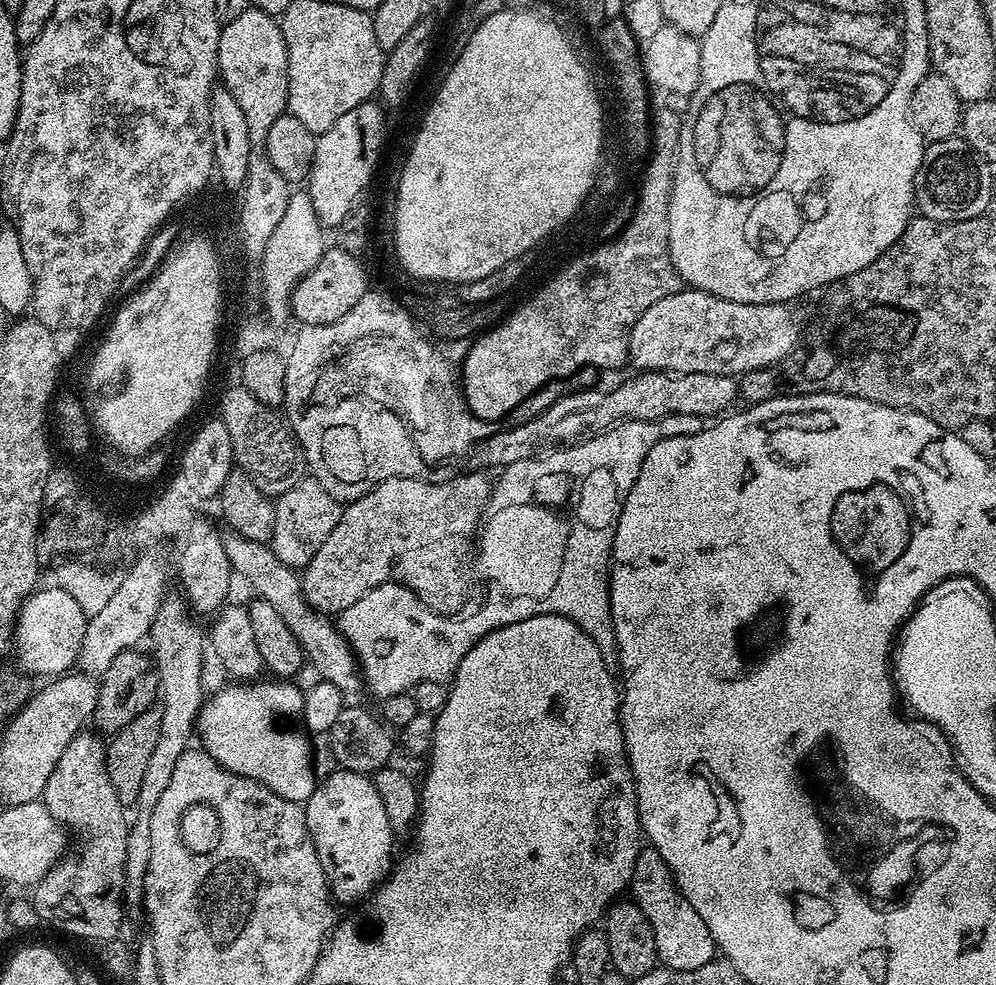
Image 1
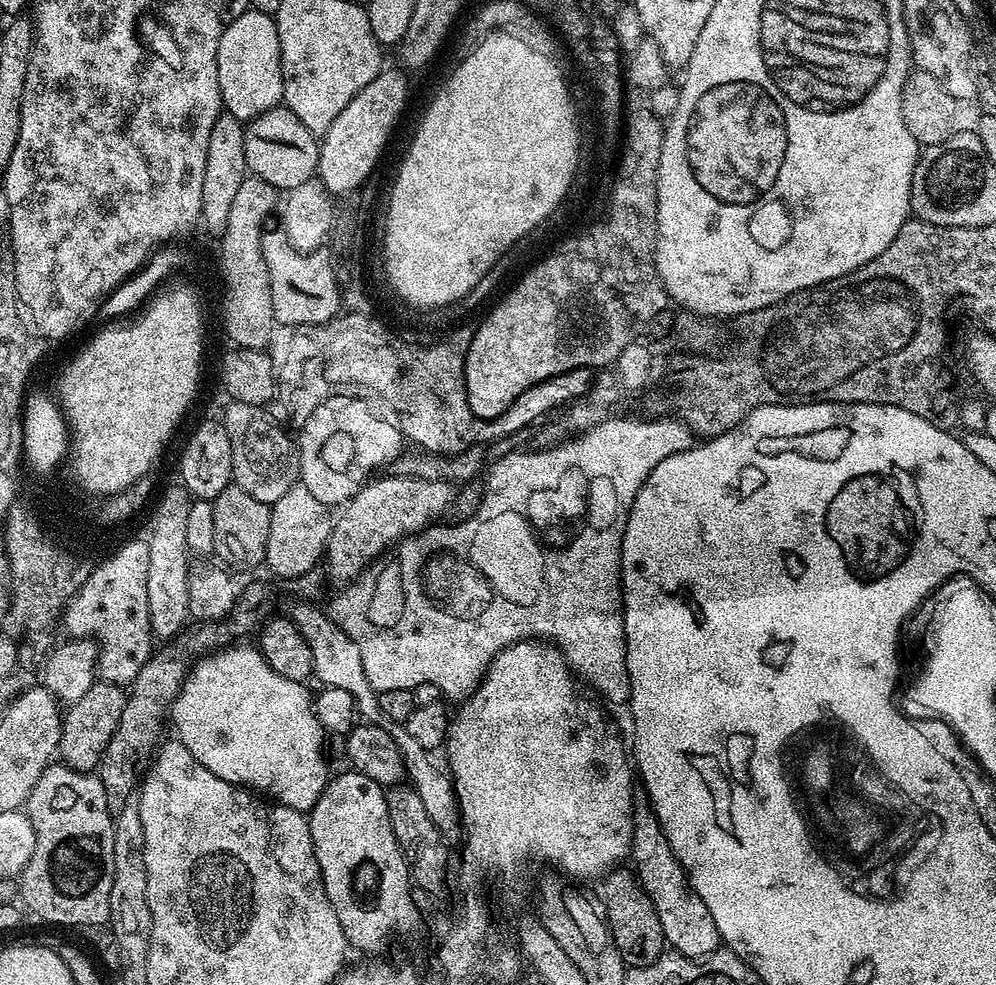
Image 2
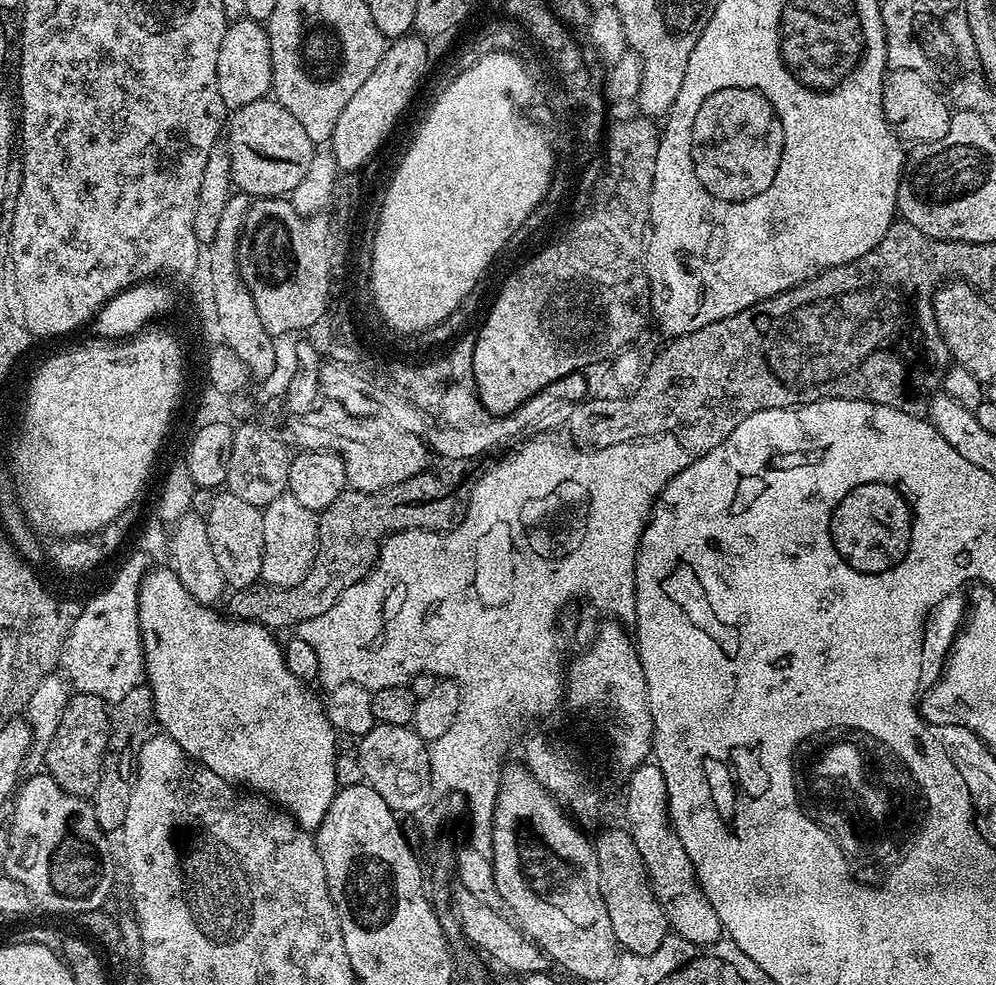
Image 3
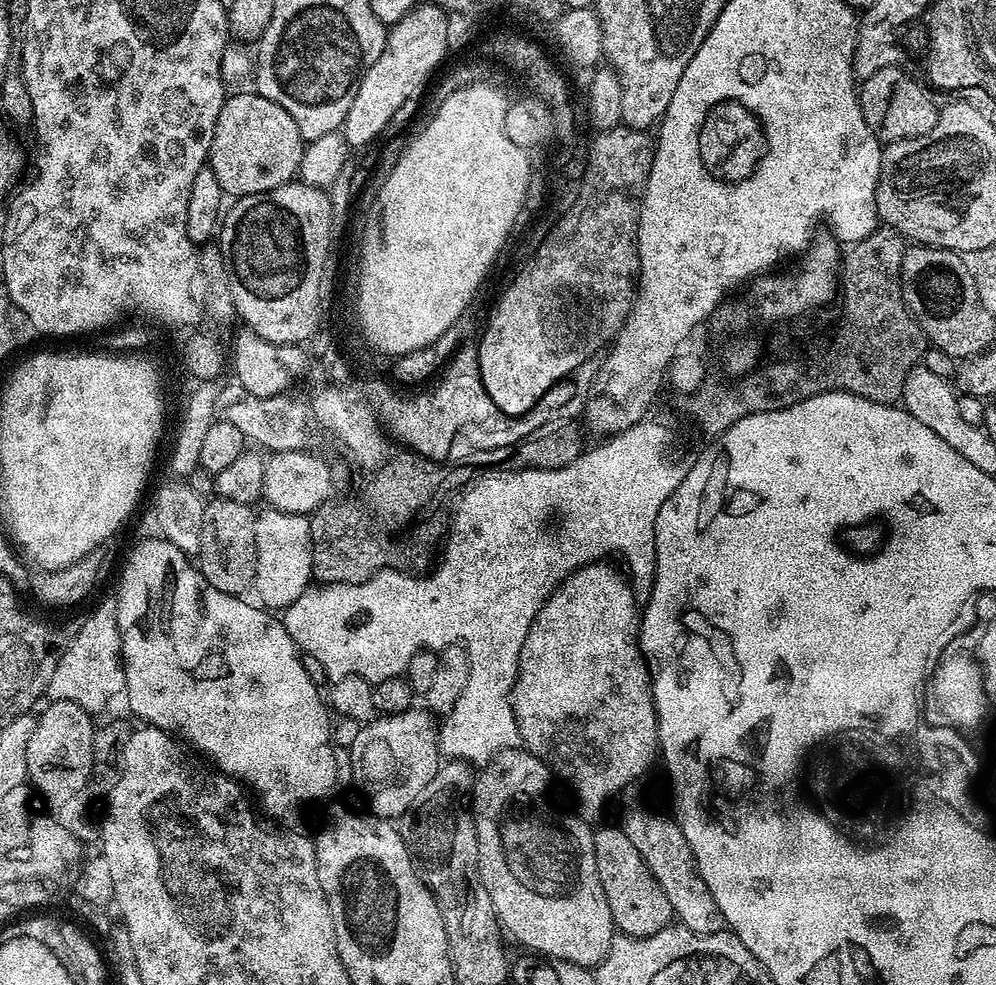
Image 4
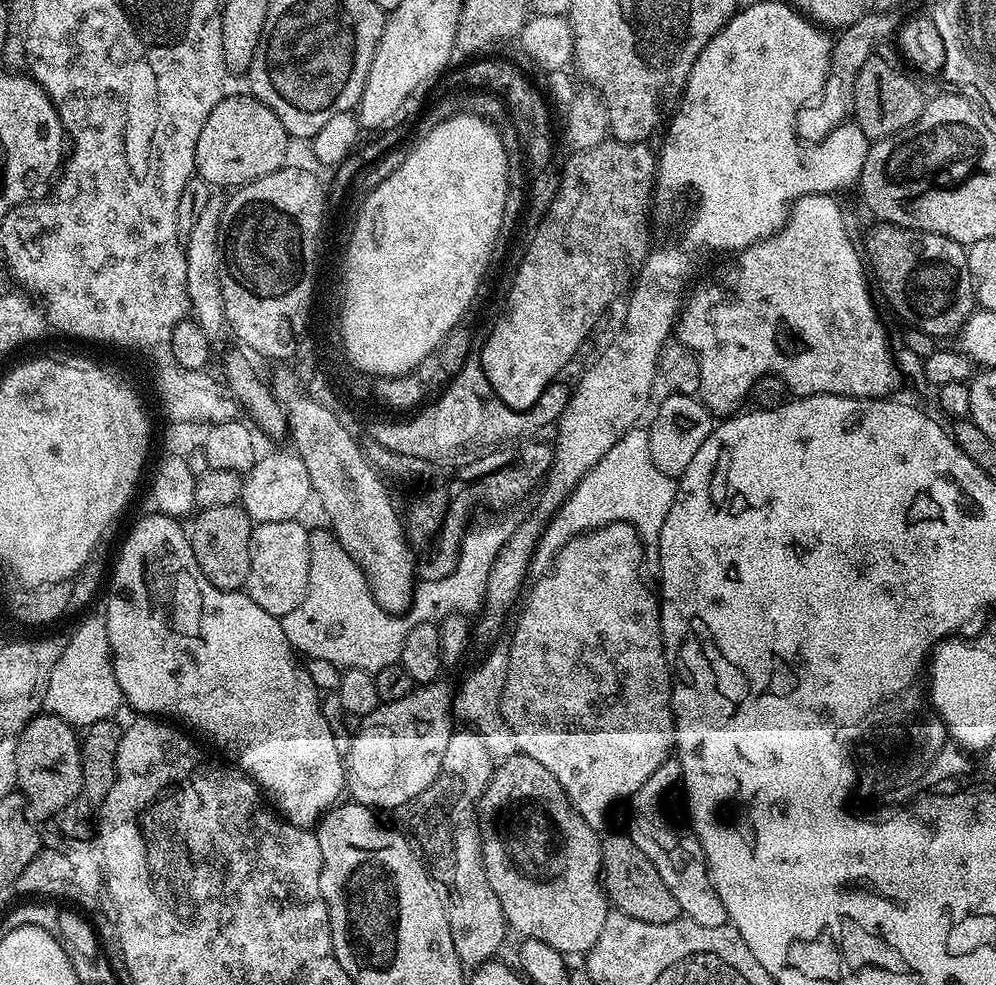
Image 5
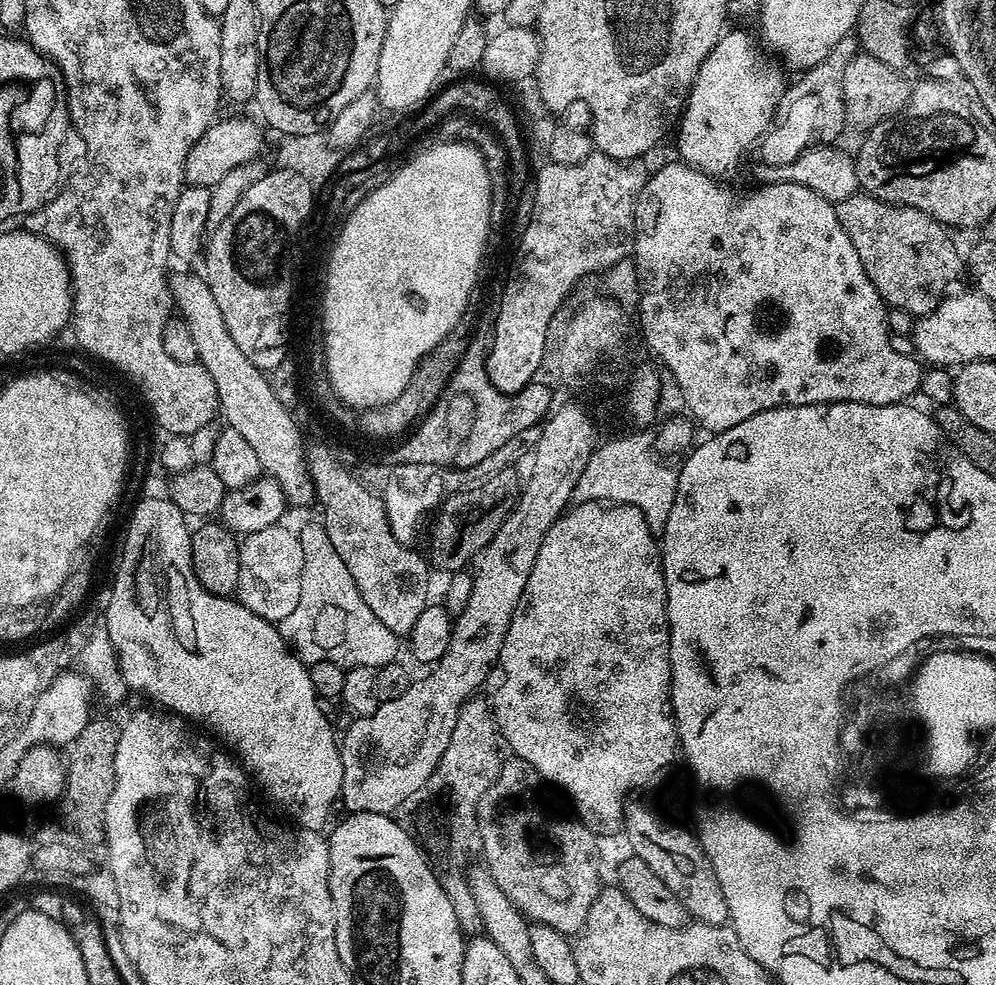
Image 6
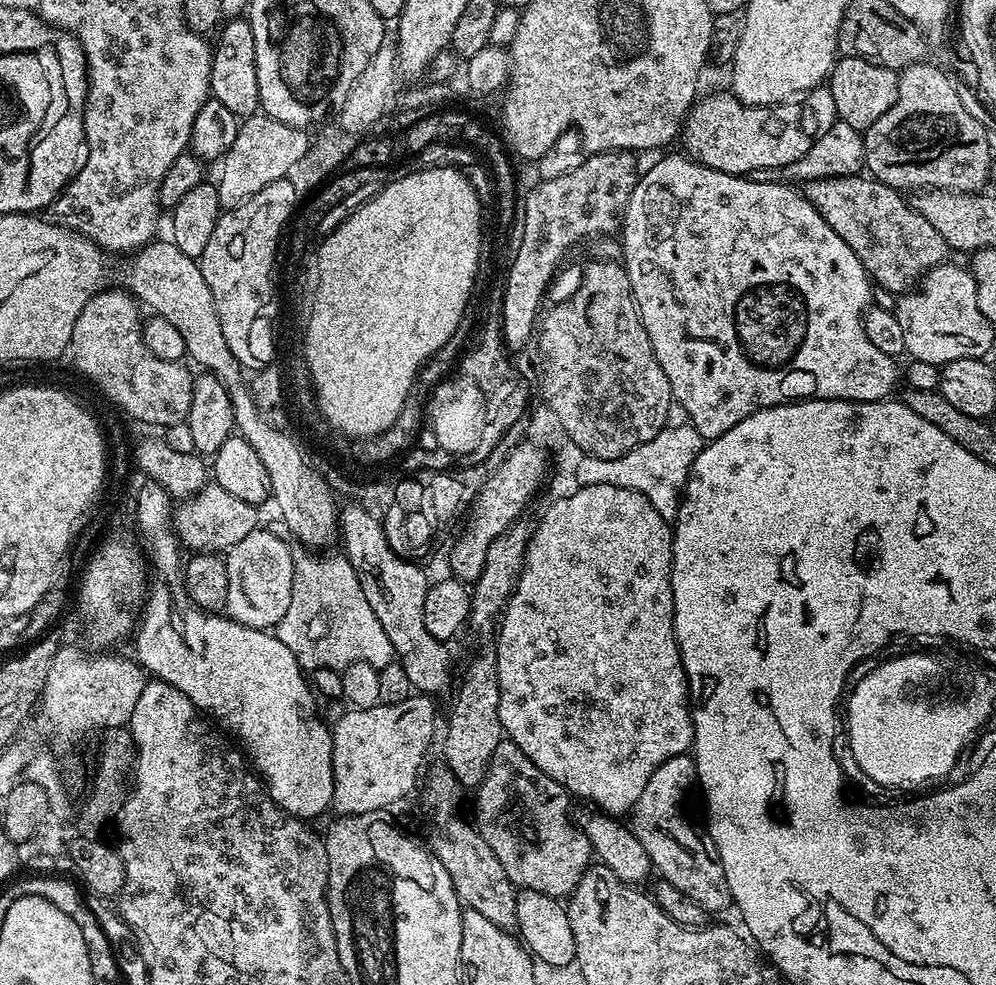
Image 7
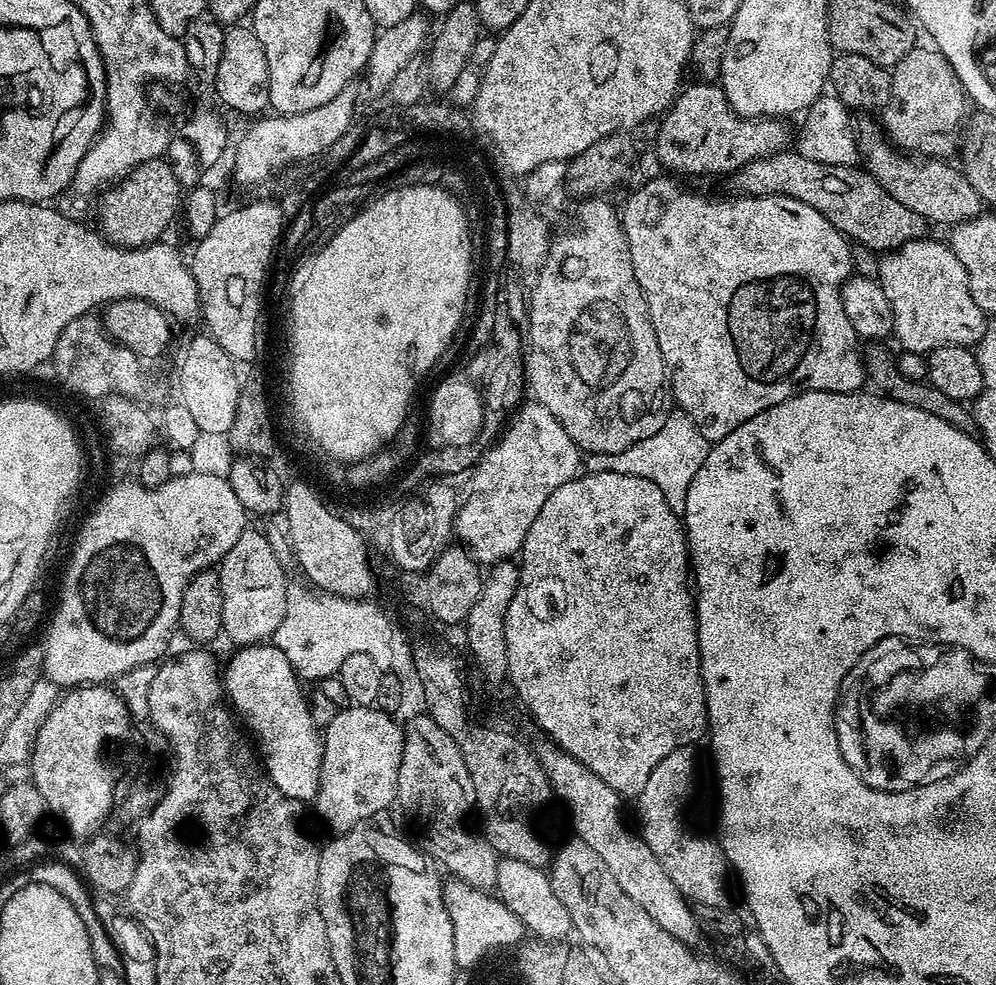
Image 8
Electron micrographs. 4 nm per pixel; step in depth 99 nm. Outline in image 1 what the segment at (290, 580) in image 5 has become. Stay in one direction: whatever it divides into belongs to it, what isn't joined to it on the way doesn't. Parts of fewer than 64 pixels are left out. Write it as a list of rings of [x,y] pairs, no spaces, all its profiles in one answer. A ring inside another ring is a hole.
[[[305,478],[300,480],[286,494],[282,494],[274,504],[274,530],[270,545],[280,562],[293,570],[302,570],[318,554],[322,542],[326,542],[330,530],[338,526],[342,511],[341,501],[334,499],[317,480]]]

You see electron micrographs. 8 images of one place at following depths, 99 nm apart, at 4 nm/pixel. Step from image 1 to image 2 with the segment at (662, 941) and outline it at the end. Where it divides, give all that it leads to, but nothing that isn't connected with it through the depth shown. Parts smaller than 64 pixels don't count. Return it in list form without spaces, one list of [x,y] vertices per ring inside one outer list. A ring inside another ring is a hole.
[[[651,807],[635,809],[630,860],[636,863],[634,875],[654,904],[664,943],[671,951],[699,960],[701,956],[708,956],[721,947],[718,926],[714,926],[714,918],[710,918],[706,902],[702,902],[702,898],[698,898],[698,894],[688,885],[688,875],[678,862],[674,850],[670,850],[670,842]]]

